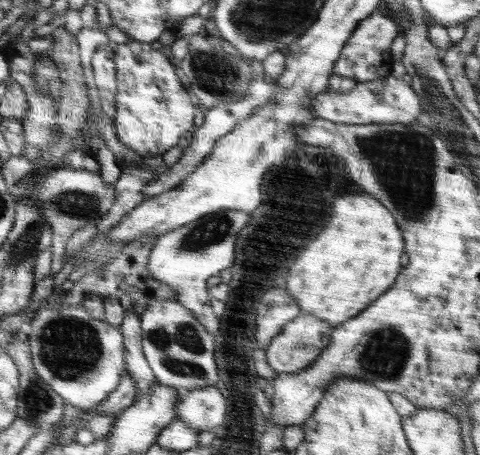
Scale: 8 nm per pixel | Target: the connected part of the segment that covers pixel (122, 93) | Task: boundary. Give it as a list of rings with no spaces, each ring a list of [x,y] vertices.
[[[135,40],[118,44],[114,60],[117,95],[113,129],[117,139],[142,159],[164,155],[170,147],[178,145],[179,139],[193,127],[195,107],[189,93],[181,85],[174,65],[158,45]]]

